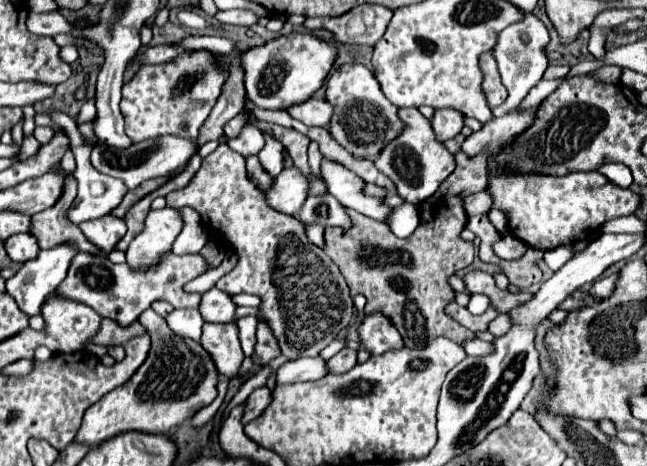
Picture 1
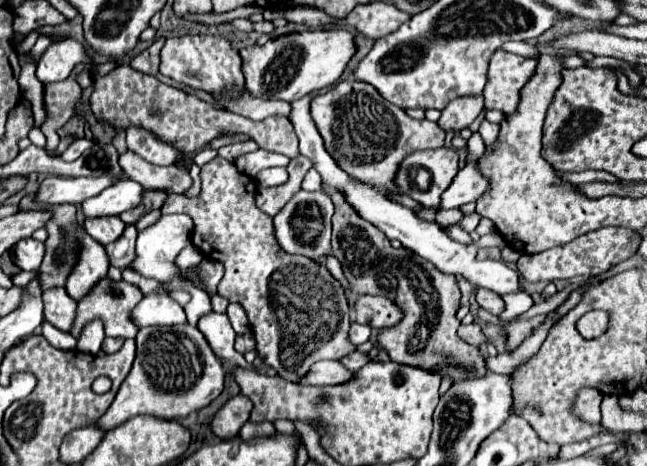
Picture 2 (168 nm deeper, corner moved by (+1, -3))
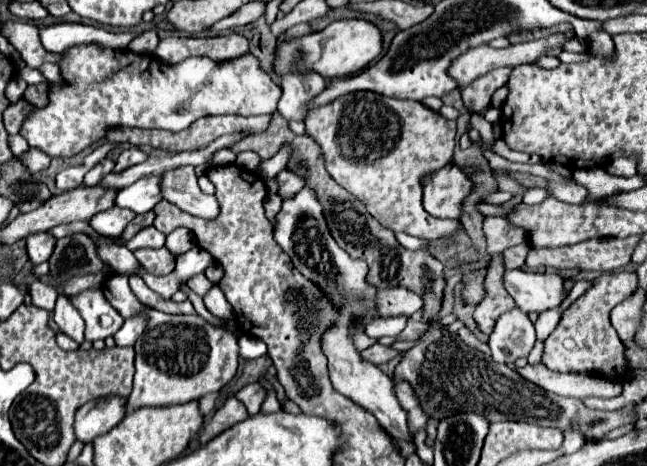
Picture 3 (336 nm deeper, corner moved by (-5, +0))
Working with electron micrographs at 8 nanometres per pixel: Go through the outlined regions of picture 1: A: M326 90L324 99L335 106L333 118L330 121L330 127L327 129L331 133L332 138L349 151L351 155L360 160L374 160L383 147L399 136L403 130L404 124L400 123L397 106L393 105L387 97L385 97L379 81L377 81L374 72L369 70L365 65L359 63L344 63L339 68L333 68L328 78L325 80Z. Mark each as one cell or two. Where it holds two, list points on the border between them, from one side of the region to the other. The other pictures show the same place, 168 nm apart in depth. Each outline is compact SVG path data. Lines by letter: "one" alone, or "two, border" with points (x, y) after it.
A: one

